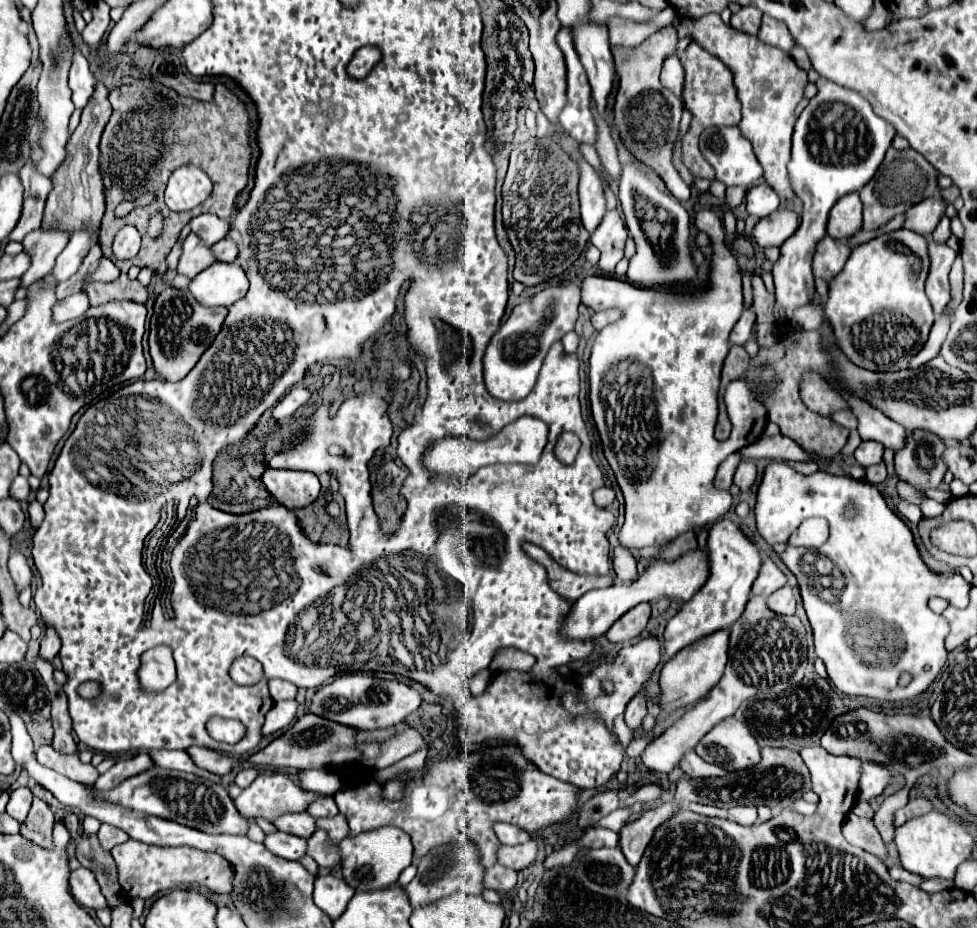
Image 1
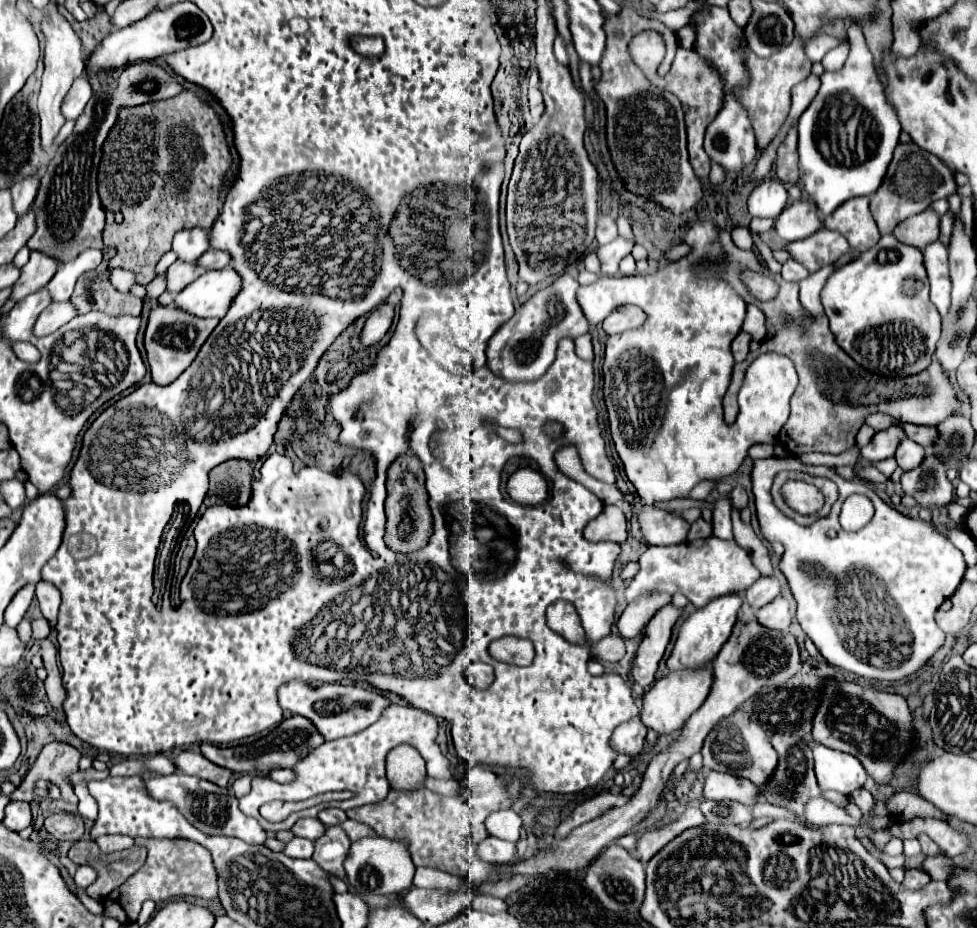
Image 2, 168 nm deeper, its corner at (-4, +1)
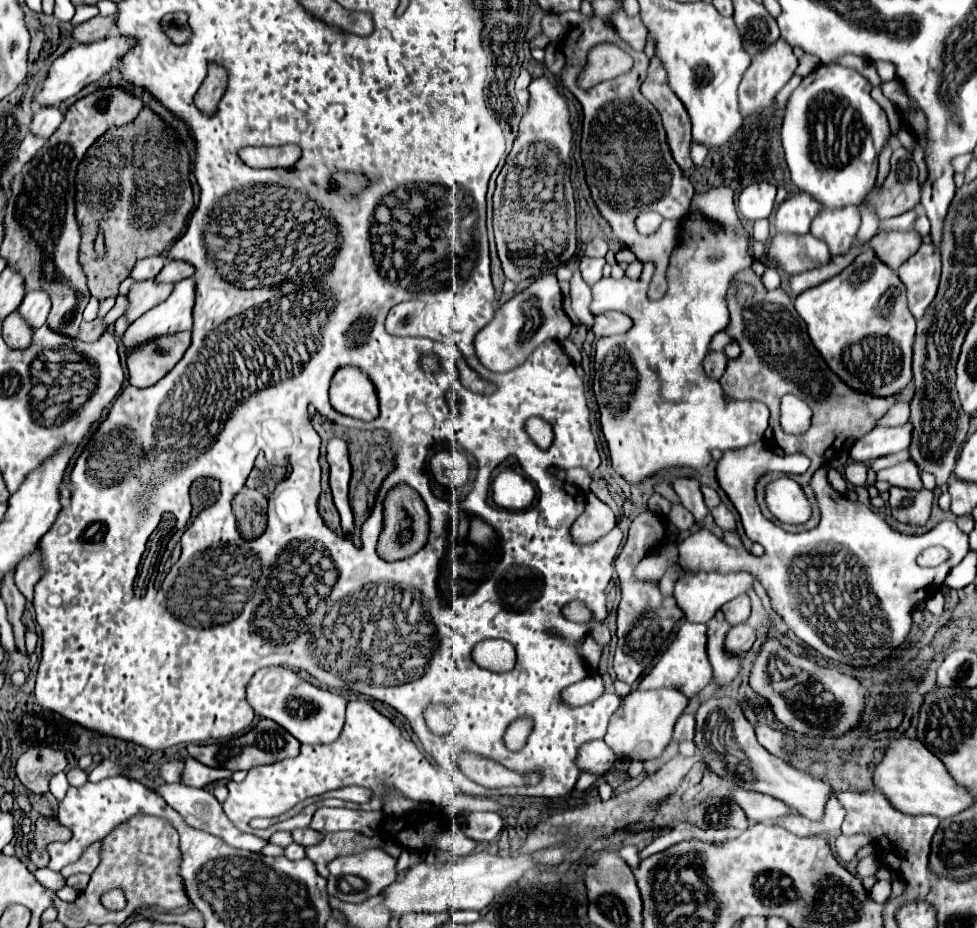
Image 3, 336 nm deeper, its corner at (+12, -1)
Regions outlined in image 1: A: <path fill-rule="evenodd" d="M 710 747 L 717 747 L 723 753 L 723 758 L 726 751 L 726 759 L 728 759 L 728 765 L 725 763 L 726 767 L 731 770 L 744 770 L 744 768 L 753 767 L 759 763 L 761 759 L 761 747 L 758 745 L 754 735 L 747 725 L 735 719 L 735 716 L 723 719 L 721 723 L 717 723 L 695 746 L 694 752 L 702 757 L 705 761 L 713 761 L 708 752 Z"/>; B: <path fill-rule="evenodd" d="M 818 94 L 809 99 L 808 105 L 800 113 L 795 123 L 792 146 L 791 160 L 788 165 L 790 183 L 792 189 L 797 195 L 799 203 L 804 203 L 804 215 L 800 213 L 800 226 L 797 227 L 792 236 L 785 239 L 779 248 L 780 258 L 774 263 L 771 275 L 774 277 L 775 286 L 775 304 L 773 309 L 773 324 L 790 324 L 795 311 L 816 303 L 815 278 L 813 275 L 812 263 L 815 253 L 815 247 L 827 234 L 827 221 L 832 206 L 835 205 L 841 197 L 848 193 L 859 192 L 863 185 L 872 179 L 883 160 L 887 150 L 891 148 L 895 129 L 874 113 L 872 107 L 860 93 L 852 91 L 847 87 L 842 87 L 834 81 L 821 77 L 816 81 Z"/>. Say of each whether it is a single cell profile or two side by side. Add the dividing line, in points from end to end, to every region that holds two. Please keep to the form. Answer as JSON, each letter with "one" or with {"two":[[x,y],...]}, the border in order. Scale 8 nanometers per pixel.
{"A":"one","B":"one"}

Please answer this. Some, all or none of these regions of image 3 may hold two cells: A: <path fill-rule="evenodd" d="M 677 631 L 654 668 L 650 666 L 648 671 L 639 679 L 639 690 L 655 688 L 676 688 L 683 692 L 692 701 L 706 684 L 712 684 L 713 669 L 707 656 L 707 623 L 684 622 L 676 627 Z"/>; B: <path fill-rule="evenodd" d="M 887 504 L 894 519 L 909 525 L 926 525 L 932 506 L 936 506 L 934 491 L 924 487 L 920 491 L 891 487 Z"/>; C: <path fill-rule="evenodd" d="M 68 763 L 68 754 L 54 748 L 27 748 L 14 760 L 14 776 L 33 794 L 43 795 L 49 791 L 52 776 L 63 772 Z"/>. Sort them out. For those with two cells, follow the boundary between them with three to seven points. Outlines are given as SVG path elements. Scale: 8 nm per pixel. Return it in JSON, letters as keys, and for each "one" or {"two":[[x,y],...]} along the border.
{"A":"one","B":"one","C":"one"}

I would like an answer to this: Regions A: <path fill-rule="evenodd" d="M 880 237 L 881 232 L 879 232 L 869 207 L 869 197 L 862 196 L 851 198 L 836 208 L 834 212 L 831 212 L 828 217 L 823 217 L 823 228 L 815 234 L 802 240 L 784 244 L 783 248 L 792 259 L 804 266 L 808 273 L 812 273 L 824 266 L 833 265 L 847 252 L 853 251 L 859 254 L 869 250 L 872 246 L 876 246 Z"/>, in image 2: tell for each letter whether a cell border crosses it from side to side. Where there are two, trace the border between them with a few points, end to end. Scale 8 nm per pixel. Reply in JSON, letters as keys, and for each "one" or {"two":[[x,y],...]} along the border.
{"A":{"two":[[823,228],[826,227],[837,231],[853,250]]}}

